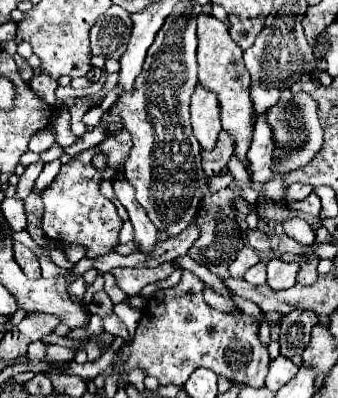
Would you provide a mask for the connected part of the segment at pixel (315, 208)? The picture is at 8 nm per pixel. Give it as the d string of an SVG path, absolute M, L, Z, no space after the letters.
M311 193L307 199L297 201L297 203L291 203L289 207L291 207L291 209L299 209L299 211L311 215L311 217L317 217L319 211L321 211L321 199L319 199L315 193Z

